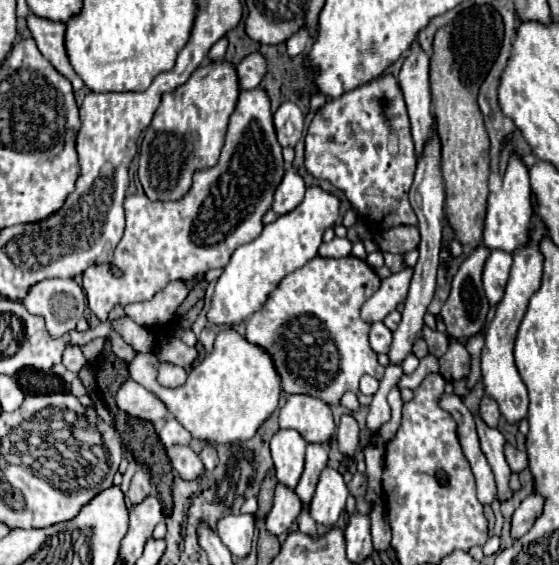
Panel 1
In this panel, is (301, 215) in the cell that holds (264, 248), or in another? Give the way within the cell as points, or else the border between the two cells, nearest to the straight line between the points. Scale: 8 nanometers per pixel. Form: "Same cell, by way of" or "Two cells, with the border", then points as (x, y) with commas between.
Same cell, by way of (279, 226)

